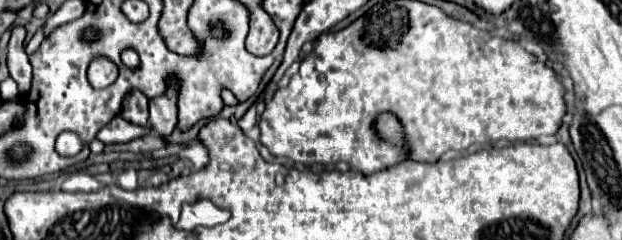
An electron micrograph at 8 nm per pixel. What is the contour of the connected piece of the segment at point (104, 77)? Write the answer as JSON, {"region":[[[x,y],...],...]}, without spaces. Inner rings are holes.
{"region":[[[93,59],[87,71],[87,79],[93,89],[109,87],[117,79],[117,67],[109,59]]]}

